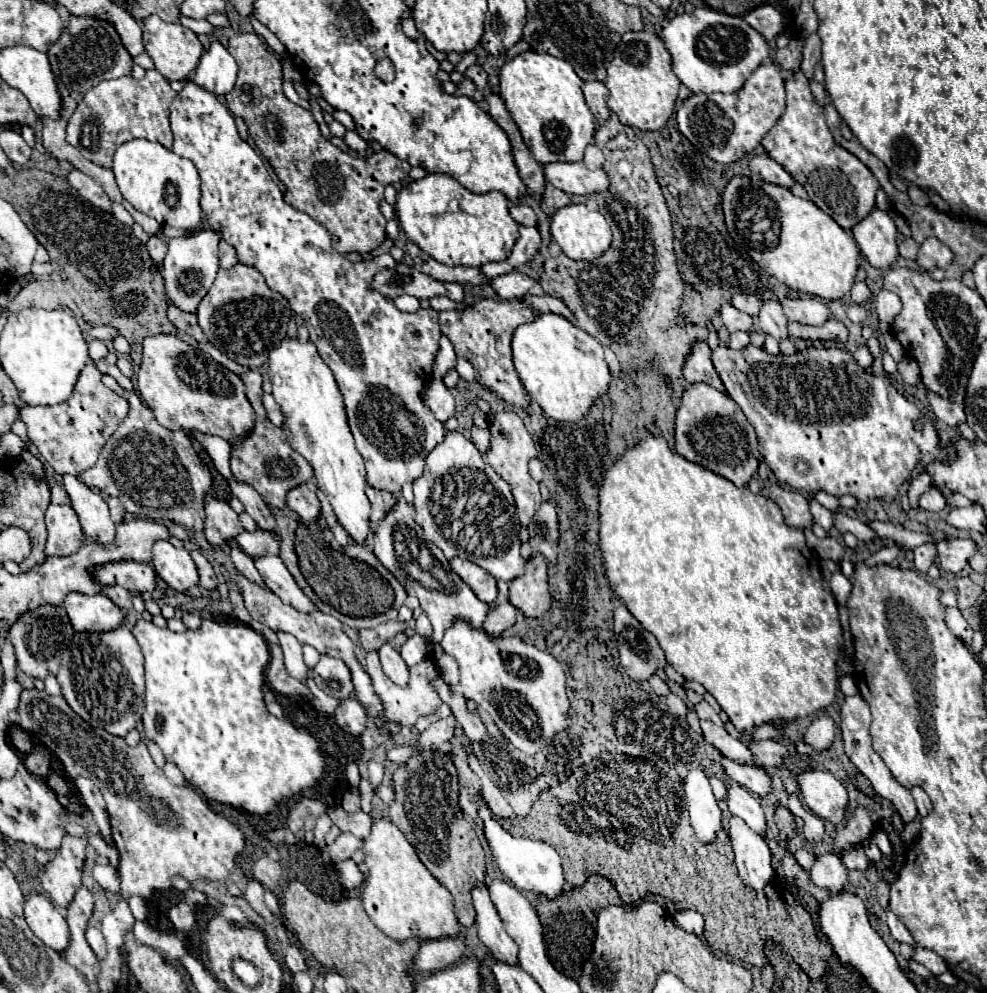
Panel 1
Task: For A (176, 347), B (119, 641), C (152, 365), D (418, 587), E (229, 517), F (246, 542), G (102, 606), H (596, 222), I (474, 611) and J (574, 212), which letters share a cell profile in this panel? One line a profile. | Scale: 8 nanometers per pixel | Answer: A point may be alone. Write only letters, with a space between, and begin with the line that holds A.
A C
B
D I
E
F
G
H J

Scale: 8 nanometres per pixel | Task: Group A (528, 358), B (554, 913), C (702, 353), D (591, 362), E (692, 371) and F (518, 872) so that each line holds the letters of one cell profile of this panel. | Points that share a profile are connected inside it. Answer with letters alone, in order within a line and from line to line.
A D
B
C E
F

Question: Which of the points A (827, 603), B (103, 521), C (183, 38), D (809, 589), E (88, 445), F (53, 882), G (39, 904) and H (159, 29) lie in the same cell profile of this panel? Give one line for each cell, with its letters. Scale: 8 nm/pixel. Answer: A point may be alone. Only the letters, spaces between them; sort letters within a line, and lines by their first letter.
A D
B
C H
E
F
G

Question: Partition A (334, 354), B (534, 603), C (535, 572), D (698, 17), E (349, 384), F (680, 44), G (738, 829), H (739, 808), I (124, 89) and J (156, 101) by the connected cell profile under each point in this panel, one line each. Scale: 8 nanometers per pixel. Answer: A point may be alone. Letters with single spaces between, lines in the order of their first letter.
A E
B C
D F
G
H
I J

